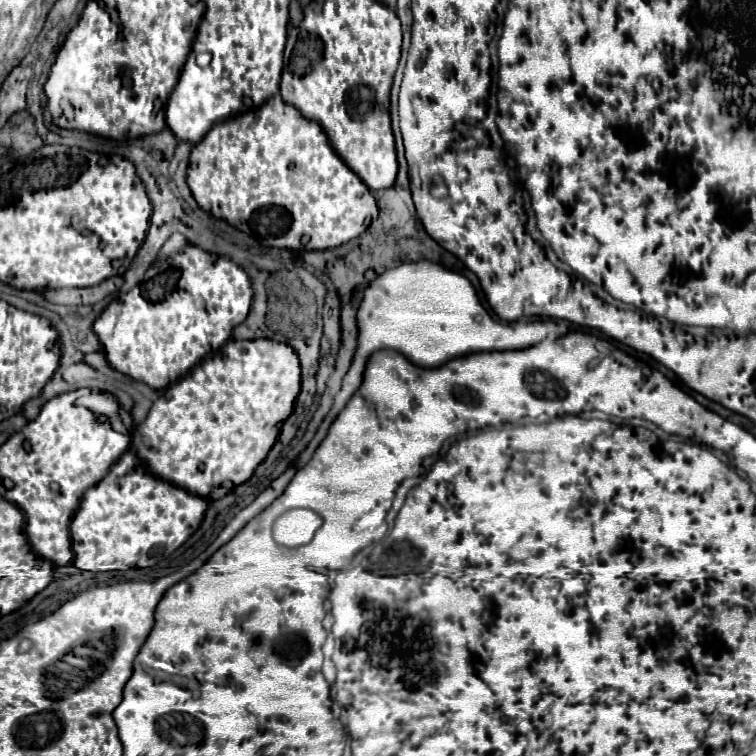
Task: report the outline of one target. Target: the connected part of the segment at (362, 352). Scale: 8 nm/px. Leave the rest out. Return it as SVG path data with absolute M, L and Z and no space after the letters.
M426 259L416 263L404 263L376 277L364 291L362 303L356 313L356 321L358 321L358 345L352 365L342 379L342 387L334 397L332 409L324 417L318 433L308 443L308 449L304 449L304 453L300 455L302 463L306 463L312 457L314 449L324 439L330 423L348 403L352 393L360 387L366 361L376 349L396 349L398 353L404 353L404 357L408 357L408 361L412 361L414 365L436 367L468 353L510 351L518 347L526 349L528 345L536 345L548 335L564 333L564 329L560 329L560 321L558 325L556 321L540 319L518 321L518 327L494 321L482 307L472 283L466 277Z

